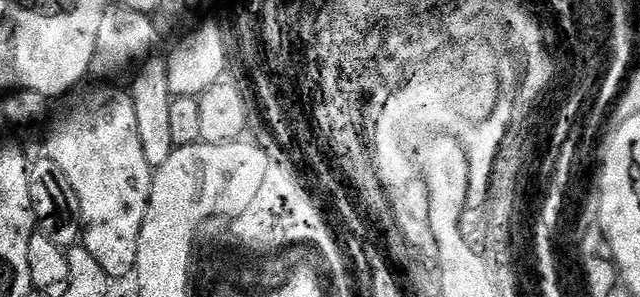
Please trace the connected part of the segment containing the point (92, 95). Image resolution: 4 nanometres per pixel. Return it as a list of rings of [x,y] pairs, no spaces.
[[[108,83],[85,84],[77,87],[59,102],[60,110],[51,118],[46,137],[47,160],[58,163],[58,168],[70,179],[74,195],[78,195],[80,220],[82,222],[82,244],[94,255],[94,260],[106,271],[111,279],[130,275],[138,259],[138,239],[142,235],[142,223],[150,203],[152,174],[154,170],[146,163],[142,152],[142,139],[138,136],[138,115],[134,103],[127,92]]]

